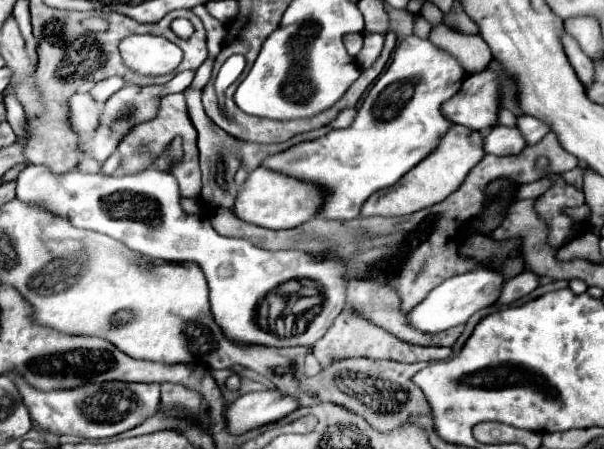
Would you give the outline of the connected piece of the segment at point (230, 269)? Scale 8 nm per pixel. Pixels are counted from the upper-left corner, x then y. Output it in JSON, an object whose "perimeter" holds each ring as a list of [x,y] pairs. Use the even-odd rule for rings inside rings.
{"perimeter":[[[32,164],[24,168],[16,178],[16,198],[24,204],[38,206],[48,210],[50,214],[68,218],[70,224],[76,228],[88,228],[108,234],[124,242],[134,252],[146,254],[150,258],[162,258],[168,262],[196,262],[202,268],[210,288],[214,322],[234,344],[258,344],[272,348],[312,346],[318,338],[326,334],[334,318],[344,308],[346,284],[342,282],[344,266],[340,258],[318,258],[318,254],[290,250],[268,252],[254,246],[250,240],[220,236],[212,228],[206,214],[184,214],[184,210],[180,208],[178,182],[168,172],[150,168],[138,174],[116,178],[82,172],[54,174],[44,164]],[[288,280],[318,280],[318,284],[322,286],[322,306],[302,334],[278,338],[270,332],[264,332],[256,324],[256,308],[270,290]]]}

